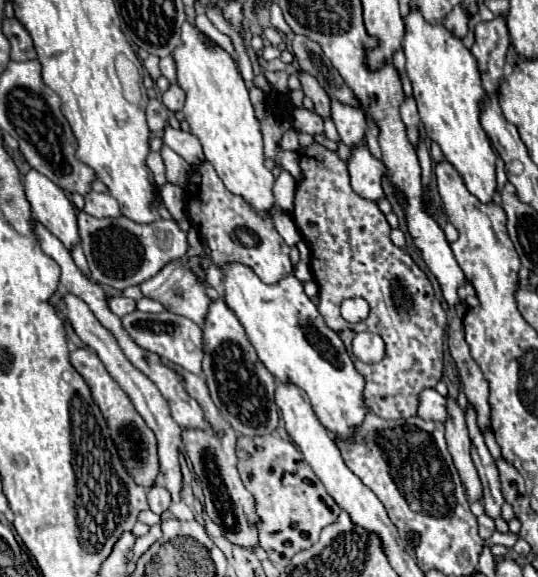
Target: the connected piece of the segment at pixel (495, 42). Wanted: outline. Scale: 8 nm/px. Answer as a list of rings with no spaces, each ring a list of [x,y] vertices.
[[[495,16],[491,22],[475,26],[475,44],[471,54],[477,58],[481,84],[485,92],[493,92],[503,78],[505,54],[509,48],[509,32],[505,16]]]

